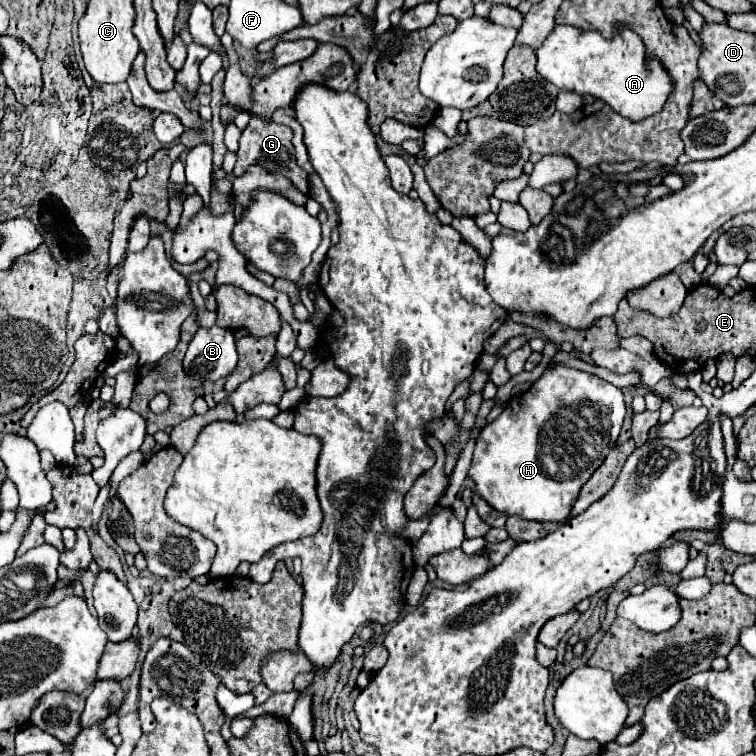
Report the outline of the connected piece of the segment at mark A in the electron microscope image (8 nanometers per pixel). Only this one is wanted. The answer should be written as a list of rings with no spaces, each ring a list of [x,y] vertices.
[[[556,26],[536,50],[536,70],[560,90],[592,94],[612,106],[614,112],[630,120],[642,120],[662,110],[672,92],[666,70],[656,60],[646,60],[642,40],[628,28],[610,42],[600,32],[586,32],[574,26]]]

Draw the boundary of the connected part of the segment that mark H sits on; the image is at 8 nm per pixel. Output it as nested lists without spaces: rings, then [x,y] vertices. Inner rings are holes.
[[[558,364],[554,368],[546,368],[544,374],[532,384],[528,394],[524,392],[516,398],[516,404],[518,406],[512,406],[512,400],[508,400],[504,412],[494,422],[482,428],[476,440],[476,450],[472,456],[468,478],[464,480],[464,488],[476,490],[492,508],[508,516],[518,514],[528,520],[564,524],[570,518],[572,504],[576,502],[580,488],[606,460],[608,452],[618,440],[626,414],[622,390],[598,378],[596,374]]]

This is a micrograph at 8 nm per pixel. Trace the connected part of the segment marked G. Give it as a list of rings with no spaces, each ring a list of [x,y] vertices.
[[[256,116],[250,118],[250,122],[248,122],[248,126],[242,132],[242,138],[240,138],[240,150],[238,150],[238,162],[236,162],[236,168],[234,168],[234,176],[244,174],[254,164],[260,164],[268,172],[284,174],[300,192],[308,194],[308,174],[302,168],[298,168],[298,164],[296,164],[294,146],[292,146],[292,128],[290,126],[264,122]]]

